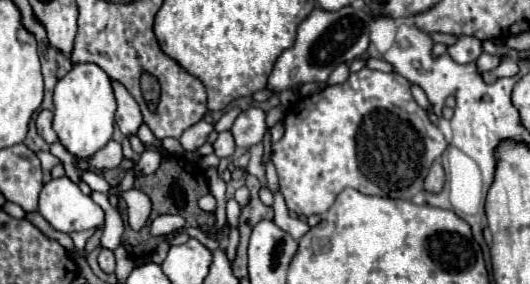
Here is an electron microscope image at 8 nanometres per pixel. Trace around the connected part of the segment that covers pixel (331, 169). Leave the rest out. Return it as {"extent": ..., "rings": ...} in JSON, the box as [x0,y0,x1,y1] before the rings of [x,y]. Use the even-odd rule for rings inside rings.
{"extent":[271,67,447,217],"rings":[[[369,67],[351,73],[341,85],[327,85],[315,95],[301,97],[285,115],[283,125],[285,135],[271,145],[271,161],[277,169],[281,195],[289,211],[305,217],[325,213],[335,197],[347,187],[365,195],[411,199],[423,189],[431,163],[447,149],[447,141],[439,127],[429,121],[427,111],[413,99],[409,81],[399,73],[383,73]]]}

